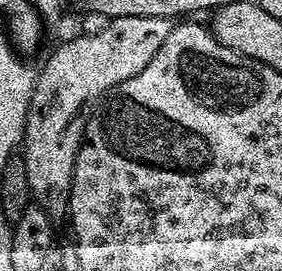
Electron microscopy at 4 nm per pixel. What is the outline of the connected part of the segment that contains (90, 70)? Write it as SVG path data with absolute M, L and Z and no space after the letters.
M159 17L111 19L107 27L99 33L81 33L63 42L54 49L42 69L40 67L38 70L33 95L30 97L29 115L25 119L21 156L25 163L25 171L29 175L32 200L40 209L45 210L49 217L57 219L61 214L64 216L70 206L72 171L77 164L76 153L88 119L113 86L139 74L149 65L149 61L171 34L174 26L174 20Z

